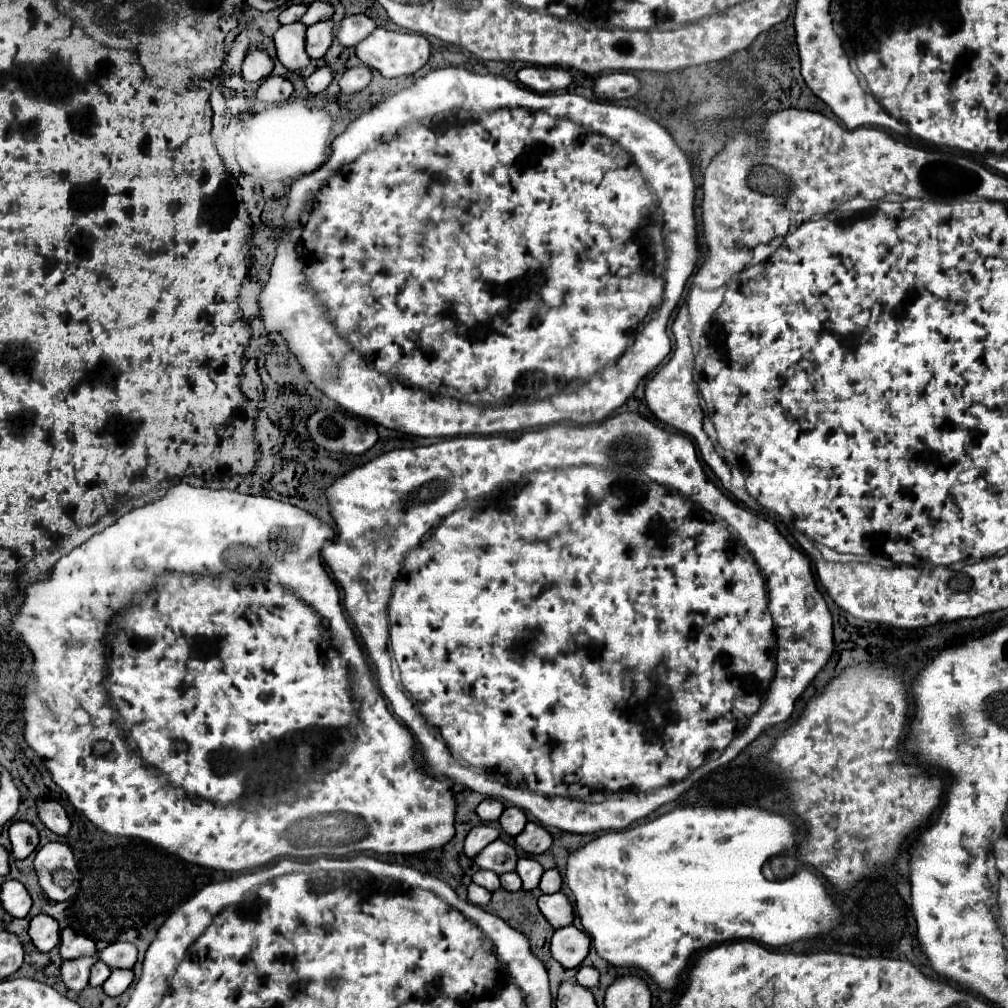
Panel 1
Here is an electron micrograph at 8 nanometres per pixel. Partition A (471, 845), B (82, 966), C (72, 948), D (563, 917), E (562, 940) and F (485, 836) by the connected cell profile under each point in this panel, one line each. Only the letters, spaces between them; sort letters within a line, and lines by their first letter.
A F
B
C
D
E

